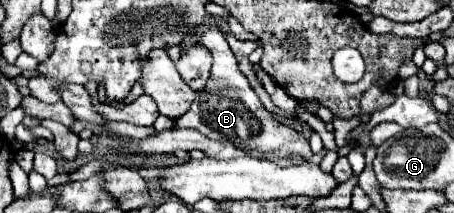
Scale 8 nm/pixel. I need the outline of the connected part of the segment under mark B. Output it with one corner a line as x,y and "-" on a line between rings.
203,25
199,27
199,43
205,45
213,53
213,67
211,67
211,77
205,87
205,95
197,95
195,103
191,105
191,111
187,115
177,119
179,129
191,127
203,133
209,139
215,141
229,141
235,147
247,151
247,153
271,153
277,157
291,157
291,155
301,155
305,159
311,159
311,147
309,141
303,133
279,123
259,101
255,91
251,89
249,81
245,75
239,71
237,61
219,31
219,27
213,25

